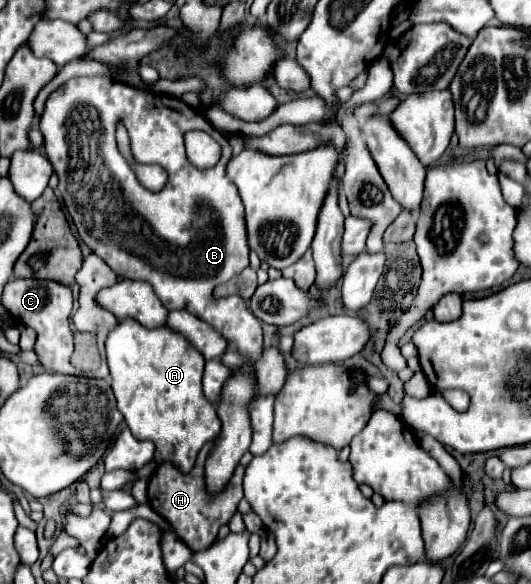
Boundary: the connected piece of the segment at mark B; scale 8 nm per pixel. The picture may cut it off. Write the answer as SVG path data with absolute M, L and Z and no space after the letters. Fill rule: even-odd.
M75 77L57 87L45 103L45 111L41 115L41 133L45 133L45 153L59 177L61 197L83 243L95 255L99 255L117 275L151 283L155 295L163 301L163 305L167 305L169 311L185 309L189 313L195 313L195 317L201 317L203 321L219 329L219 333L229 341L231 347L249 357L259 357L259 351L263 349L261 321L247 309L245 301L241 297L211 297L215 285L229 281L249 265L245 209L239 201L235 183L225 173L227 161L231 161L233 157L227 137L219 133L199 109L189 107L177 97L135 89L131 85L123 85L121 81L111 81L105 77ZM119 119L129 131L131 155L135 163L161 165L169 173L169 181L161 189L161 193L145 189L131 165L119 153L115 139L115 127ZM193 129L209 133L223 147L221 161L215 167L197 169L189 163L183 137L187 131Z

